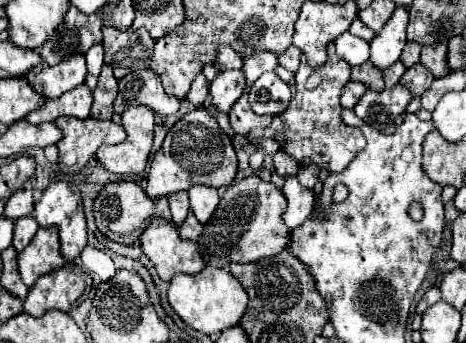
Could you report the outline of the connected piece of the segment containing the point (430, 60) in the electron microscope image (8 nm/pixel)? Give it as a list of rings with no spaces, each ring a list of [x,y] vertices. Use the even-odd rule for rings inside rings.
[[[445,42],[423,44],[423,50],[421,50],[421,62],[423,62],[423,66],[427,66],[427,68],[433,72],[435,78],[441,78],[443,74],[447,74],[445,54],[447,54],[447,44],[445,44]]]

